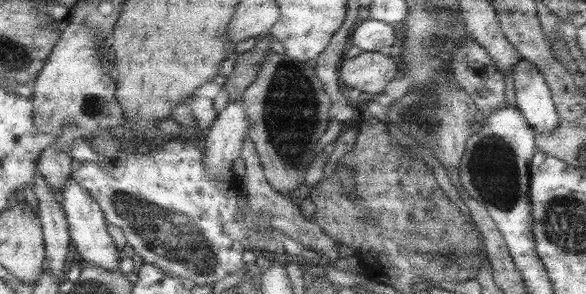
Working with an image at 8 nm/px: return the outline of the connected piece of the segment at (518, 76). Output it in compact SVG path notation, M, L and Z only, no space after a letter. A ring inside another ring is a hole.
M520 59L512 65L516 107L534 132L550 134L558 126L559 116L543 74L534 63Z

